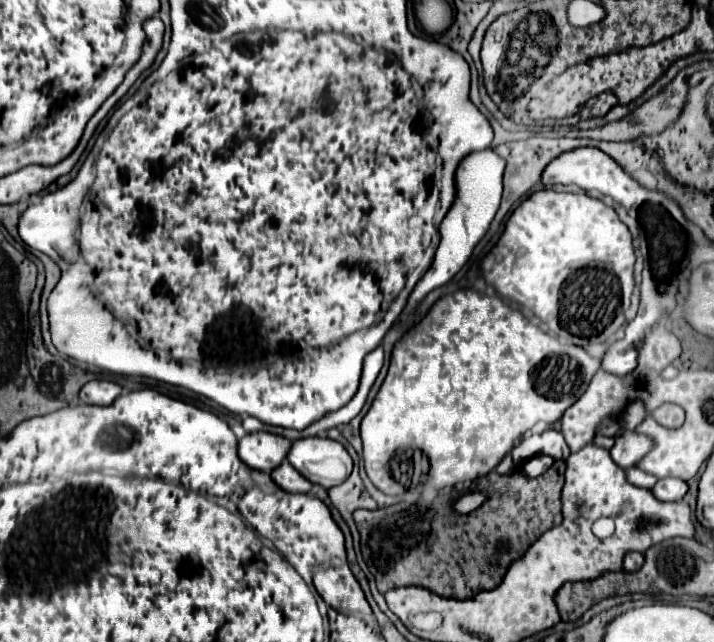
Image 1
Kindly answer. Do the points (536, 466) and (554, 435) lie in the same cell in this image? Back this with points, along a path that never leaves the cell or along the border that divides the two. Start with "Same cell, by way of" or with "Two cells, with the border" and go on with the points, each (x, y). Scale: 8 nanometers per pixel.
Two cells, with the border (518, 466), (524, 465), (528, 460), (530, 460), (530, 458), (533, 458), (537, 455), (546, 455), (552, 457), (555, 461)

